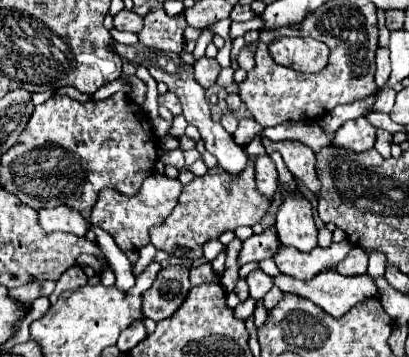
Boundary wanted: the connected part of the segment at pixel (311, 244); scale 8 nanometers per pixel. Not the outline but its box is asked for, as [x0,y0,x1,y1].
[276,180,318,252]

